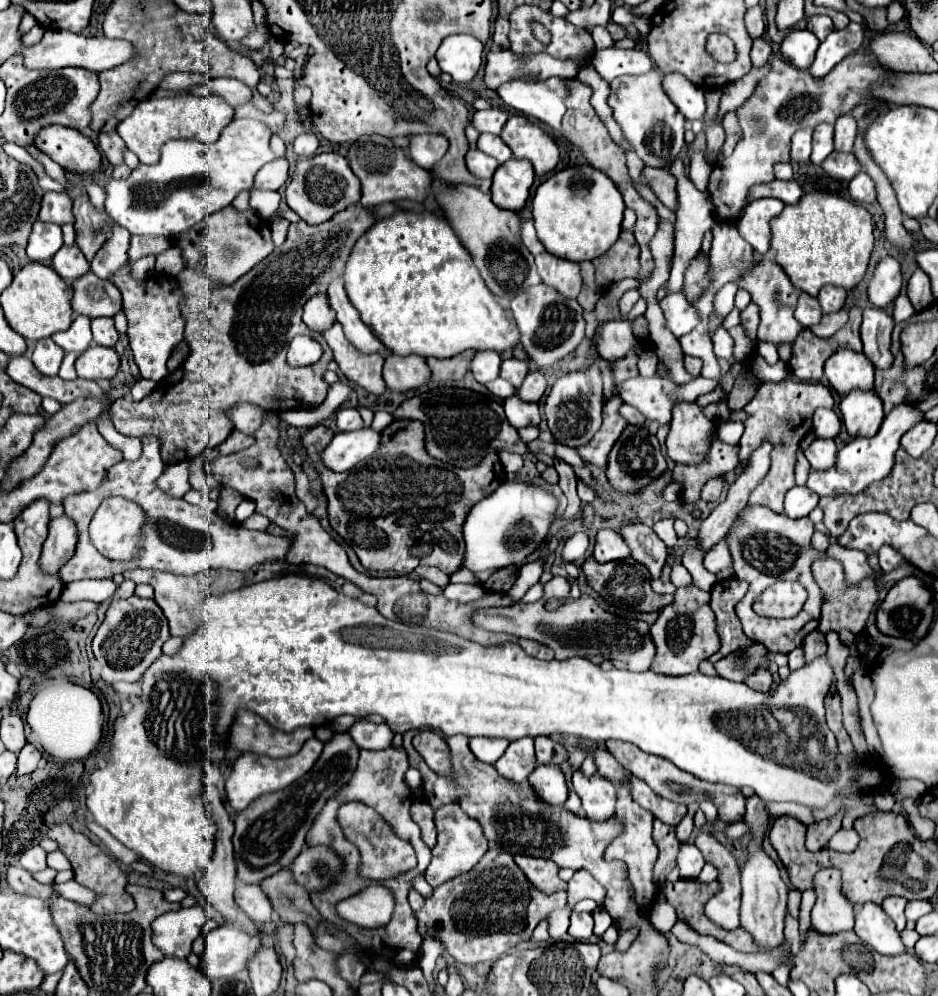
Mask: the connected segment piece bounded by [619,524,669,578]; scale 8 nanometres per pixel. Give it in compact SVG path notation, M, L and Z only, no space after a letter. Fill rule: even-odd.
M631 524L631 526L621 526L619 534L627 542L631 556L645 564L651 572L653 578L659 578L661 568L669 556L667 546L659 540L659 536L653 534L653 530L645 524Z

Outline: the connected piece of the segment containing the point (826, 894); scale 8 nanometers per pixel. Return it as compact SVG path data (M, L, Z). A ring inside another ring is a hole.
M823 868L815 874L817 902L811 910L811 926L823 934L853 930L853 904L841 892L841 872Z

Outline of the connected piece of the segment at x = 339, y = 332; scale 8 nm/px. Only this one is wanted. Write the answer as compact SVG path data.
M335 322L331 330L327 330L325 334L327 344L331 346L333 354L335 354L335 362L339 364L341 372L355 382L357 386L365 388L367 392L379 396L387 390L385 380L383 380L383 362L385 358L381 354L371 354L371 356L363 356L355 350L355 346L351 346L351 342L345 338L341 324Z

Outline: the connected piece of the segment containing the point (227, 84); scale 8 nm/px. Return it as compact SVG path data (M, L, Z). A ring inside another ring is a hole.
M211 78L211 82L207 86L193 86L187 92L195 94L195 96L209 96L209 94L221 96L233 108L247 104L253 98L253 90L235 78Z

